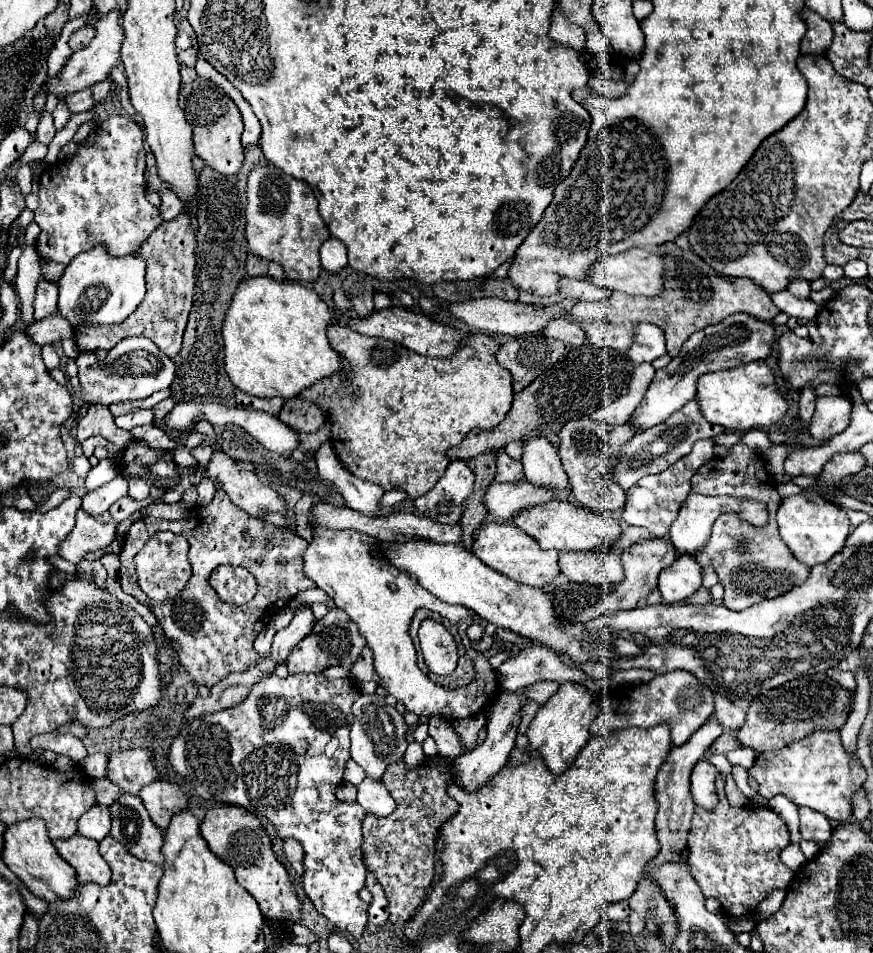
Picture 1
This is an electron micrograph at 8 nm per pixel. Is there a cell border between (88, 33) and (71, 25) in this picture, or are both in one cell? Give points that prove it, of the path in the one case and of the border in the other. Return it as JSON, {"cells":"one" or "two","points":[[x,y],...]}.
{"cells":"two","points":[[71,53],[68,46],[70,36],[80,28],[93,25]]}

